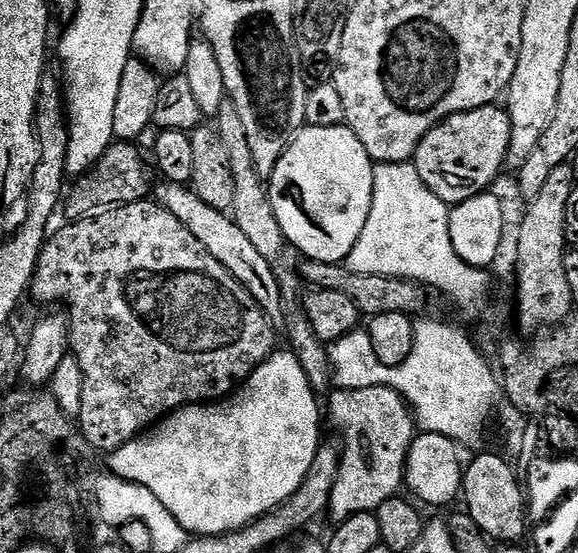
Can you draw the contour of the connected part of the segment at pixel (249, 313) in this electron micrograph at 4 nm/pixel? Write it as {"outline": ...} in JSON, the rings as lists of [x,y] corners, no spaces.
{"outline":[[[143,200],[129,202],[126,206],[111,206],[89,218],[80,218],[66,225],[70,226],[56,231],[55,234],[53,231],[47,237],[38,257],[34,281],[30,284],[28,294],[38,302],[63,302],[67,306],[65,309],[70,319],[70,350],[84,372],[84,400],[76,418],[87,444],[93,446],[95,451],[119,450],[181,406],[217,402],[233,394],[261,362],[265,362],[275,353],[275,327],[266,317],[266,313],[258,307],[258,301],[230,275],[228,268],[224,268],[220,260],[216,260],[216,256],[206,251],[204,244],[200,244],[200,240],[196,240],[196,236],[192,236],[192,232],[188,232],[188,228],[184,228],[180,220],[176,220],[176,216],[172,216],[172,212],[168,212],[157,202]]]}

